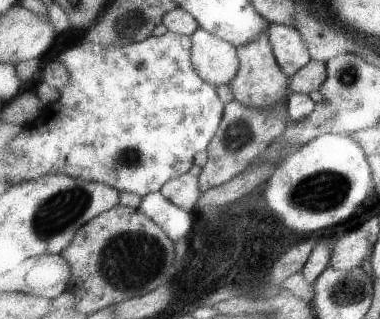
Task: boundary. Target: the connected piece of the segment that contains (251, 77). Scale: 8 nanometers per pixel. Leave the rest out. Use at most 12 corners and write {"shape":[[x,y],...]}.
{"shape":[[269,27],[238,47],[235,100],[255,109],[289,103],[292,78]]}

